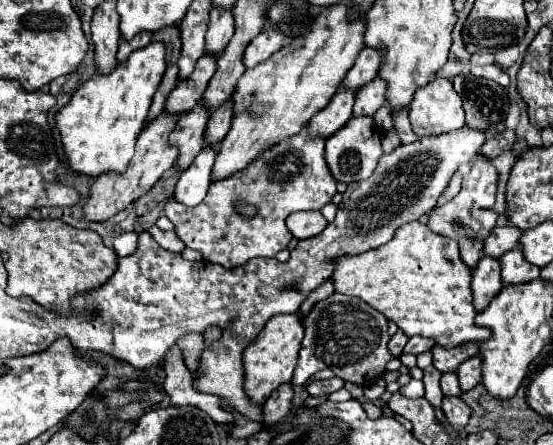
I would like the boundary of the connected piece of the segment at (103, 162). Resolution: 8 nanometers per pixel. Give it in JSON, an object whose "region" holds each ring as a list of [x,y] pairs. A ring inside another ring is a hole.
{"region":[[[142,32],[134,36],[134,40],[130,42],[120,40],[118,48],[120,66],[116,66],[108,76],[96,74],[56,114],[56,128],[60,130],[64,156],[72,172],[92,178],[106,172],[116,172],[116,174],[126,172],[128,162],[134,156],[136,138],[144,128],[152,96],[158,90],[158,84],[166,70],[164,48],[158,42],[150,44],[150,38],[152,38],[150,32]]]}

